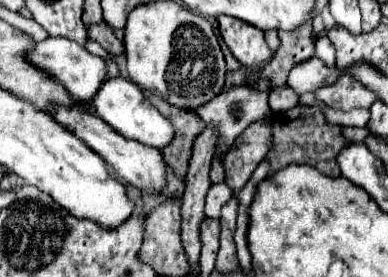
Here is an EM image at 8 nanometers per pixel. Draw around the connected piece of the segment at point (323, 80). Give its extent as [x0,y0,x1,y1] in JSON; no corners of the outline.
[289,58,339,94]

